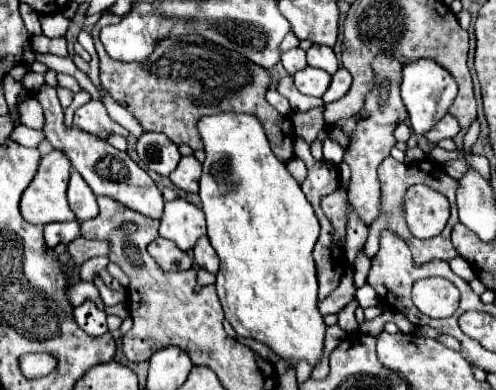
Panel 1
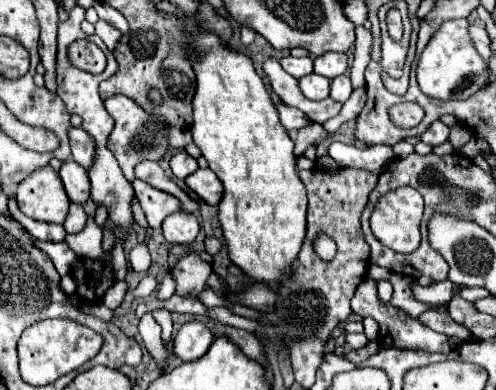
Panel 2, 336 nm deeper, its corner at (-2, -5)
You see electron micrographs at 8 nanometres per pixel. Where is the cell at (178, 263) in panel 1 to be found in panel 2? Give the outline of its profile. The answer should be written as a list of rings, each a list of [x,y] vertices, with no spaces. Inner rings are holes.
[[[187,254],[171,268],[171,272],[177,280],[179,296],[199,296],[207,288],[211,264],[205,262],[199,254]]]

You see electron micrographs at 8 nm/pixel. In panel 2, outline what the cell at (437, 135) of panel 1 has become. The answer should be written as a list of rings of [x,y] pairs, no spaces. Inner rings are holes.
[[[441,120],[433,122],[423,134],[421,134],[421,140],[429,146],[439,146],[443,144],[445,140],[449,138],[449,126],[445,126]]]

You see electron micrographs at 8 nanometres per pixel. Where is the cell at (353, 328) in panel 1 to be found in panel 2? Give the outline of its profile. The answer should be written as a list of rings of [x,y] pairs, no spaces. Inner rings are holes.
[[[449,280],[437,282],[433,286],[419,286],[415,282],[413,286],[413,294],[417,300],[421,302],[431,302],[431,304],[449,304],[453,298],[453,284],[449,284]]]

